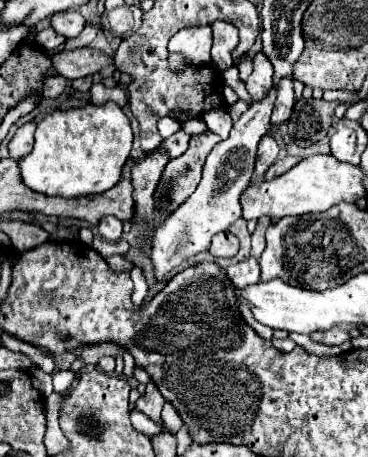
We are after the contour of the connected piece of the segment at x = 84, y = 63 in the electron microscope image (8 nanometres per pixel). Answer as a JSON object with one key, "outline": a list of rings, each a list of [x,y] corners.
{"outline":[[[82,47],[82,49],[62,49],[50,55],[52,59],[52,67],[58,75],[66,77],[66,79],[78,79],[78,77],[88,77],[94,75],[96,71],[100,71],[104,65],[112,65],[112,61],[100,53],[94,51],[90,47]]]}

